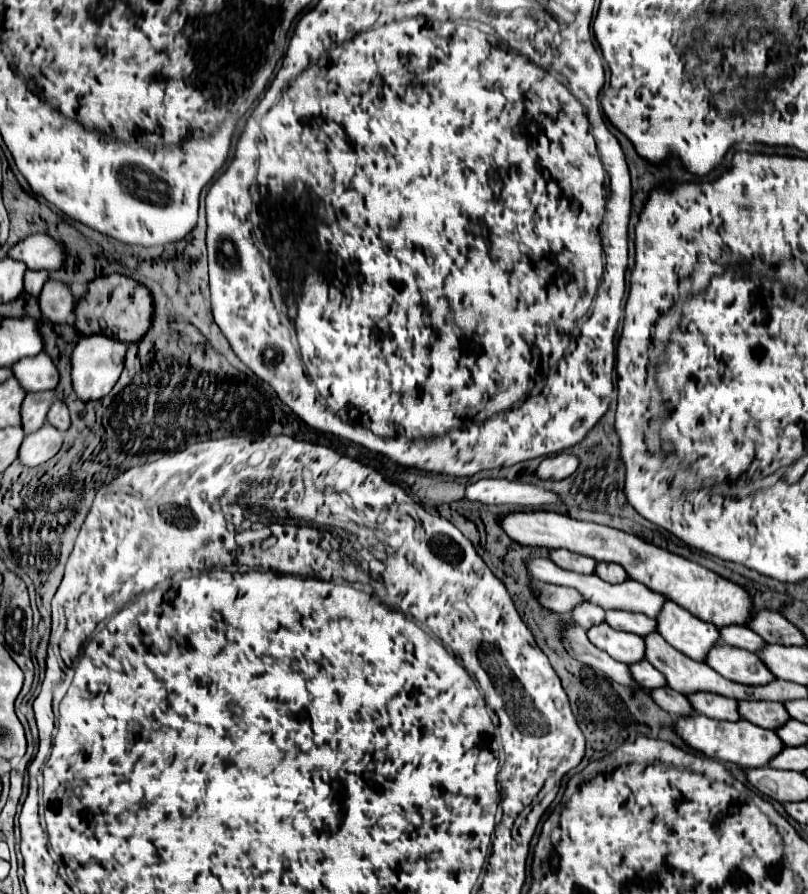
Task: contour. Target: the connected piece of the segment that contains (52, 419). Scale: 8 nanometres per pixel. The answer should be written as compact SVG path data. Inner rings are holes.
M54 401L50 405L50 411L48 411L48 423L52 427L56 427L58 431L66 431L70 427L70 417L68 417L68 407L62 403L62 401Z

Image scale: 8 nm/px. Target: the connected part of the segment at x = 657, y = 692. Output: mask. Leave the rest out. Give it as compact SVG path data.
M656 687L650 691L650 697L654 697L654 703L658 703L658 707L662 707L666 713L674 715L674 717L682 717L682 715L692 715L692 707L686 699L686 695L670 689L670 687Z

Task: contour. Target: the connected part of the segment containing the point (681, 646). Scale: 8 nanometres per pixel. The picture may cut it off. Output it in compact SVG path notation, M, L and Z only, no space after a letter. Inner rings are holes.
M670 599L666 607L662 607L662 615L658 615L656 623L658 623L658 633L674 649L682 651L684 655L696 661L702 661L708 649L720 641L716 625L690 615L686 609L678 607Z

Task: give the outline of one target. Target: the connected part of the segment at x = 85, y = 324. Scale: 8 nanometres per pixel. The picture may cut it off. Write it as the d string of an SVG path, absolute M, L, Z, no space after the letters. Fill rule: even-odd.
M108 275L98 277L88 285L88 293L78 299L74 307L76 315L76 331L80 335L106 335L114 337L124 343L138 341L150 327L152 317L152 295L146 287L138 285L134 279L128 279L124 275Z

